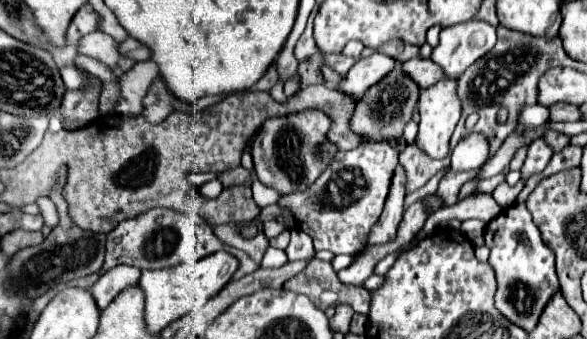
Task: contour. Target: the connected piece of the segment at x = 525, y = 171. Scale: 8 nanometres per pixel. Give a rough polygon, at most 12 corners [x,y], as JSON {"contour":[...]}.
{"contour":[[536,139],[522,165],[528,181],[546,169],[552,149]]}

